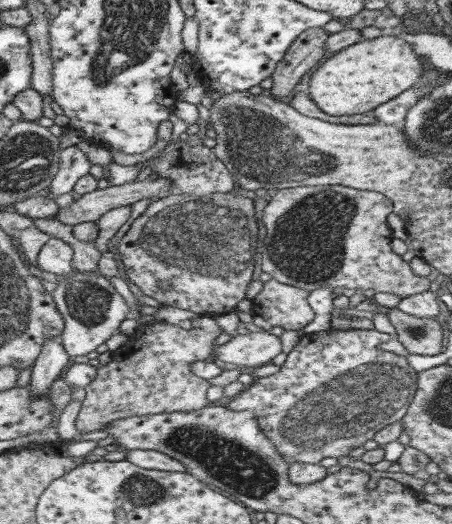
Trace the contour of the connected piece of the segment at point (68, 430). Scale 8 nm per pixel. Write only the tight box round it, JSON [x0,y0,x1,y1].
[57,387,109,444]

